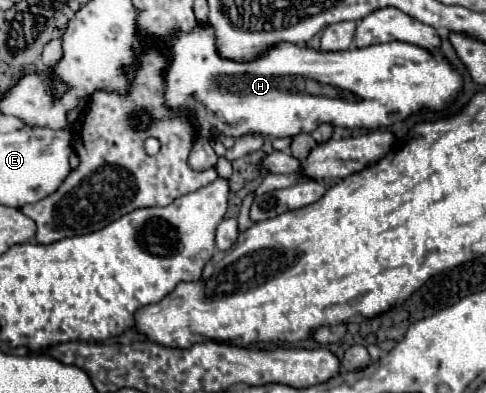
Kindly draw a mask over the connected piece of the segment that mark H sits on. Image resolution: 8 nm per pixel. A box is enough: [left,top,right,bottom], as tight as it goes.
[164,25,464,137]

